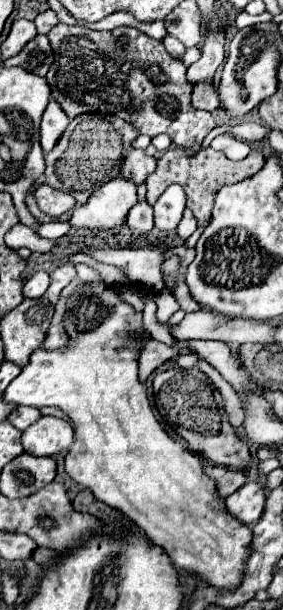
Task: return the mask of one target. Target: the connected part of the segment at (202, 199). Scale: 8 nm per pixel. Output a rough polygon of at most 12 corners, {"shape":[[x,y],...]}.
{"shape":[[170,147],[148,175],[148,203],[176,183],[206,227],[220,187],[264,167],[262,151],[242,161]]}

